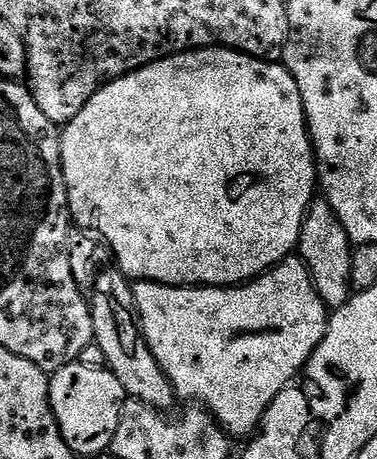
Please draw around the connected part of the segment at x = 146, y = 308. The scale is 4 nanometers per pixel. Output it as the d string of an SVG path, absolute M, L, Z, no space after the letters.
M290 257L278 263L276 267L266 271L265 274L251 279L247 283L236 287L210 287L202 285L200 287L169 287L165 283L151 283L148 281L137 281L132 284L137 302L137 313L141 320L141 330L145 332L145 339L149 342L149 347L153 350L153 356L159 361L159 365L165 370L165 375L173 382L173 390L178 396L190 395L190 400L204 405L213 414L218 423L229 432L230 436L245 435L249 437L261 426L261 419L267 413L271 401L279 397L279 393L294 382L293 379L302 374L306 363L315 353L317 346L323 341L323 337L329 329L330 308L325 306L321 300L321 294L317 291L317 286L313 280L313 274L309 272L309 267L305 260L300 257Z

